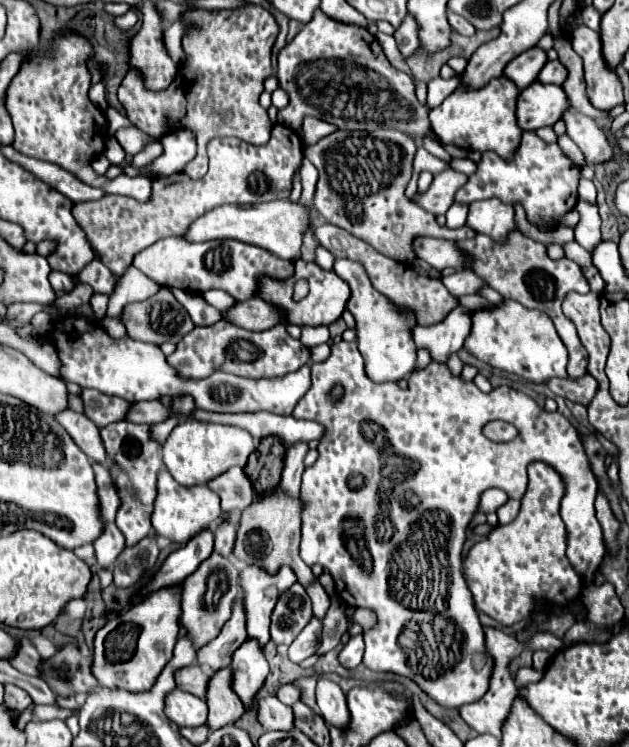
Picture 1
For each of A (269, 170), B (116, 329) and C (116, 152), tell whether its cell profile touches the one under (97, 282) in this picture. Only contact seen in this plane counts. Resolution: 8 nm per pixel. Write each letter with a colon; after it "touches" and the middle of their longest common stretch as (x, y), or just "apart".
A: touches (107, 268)
B: apart
C: apart

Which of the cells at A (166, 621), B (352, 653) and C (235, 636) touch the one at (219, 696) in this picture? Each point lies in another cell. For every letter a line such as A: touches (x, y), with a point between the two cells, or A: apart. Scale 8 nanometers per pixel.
A: apart
B: apart
C: touches (220, 668)

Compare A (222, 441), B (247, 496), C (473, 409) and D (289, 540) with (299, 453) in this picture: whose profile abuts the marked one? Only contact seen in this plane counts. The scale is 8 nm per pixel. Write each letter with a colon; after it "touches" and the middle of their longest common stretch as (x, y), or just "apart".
A: apart
B: apart
C: touches (301, 481)
D: touches (287, 493)

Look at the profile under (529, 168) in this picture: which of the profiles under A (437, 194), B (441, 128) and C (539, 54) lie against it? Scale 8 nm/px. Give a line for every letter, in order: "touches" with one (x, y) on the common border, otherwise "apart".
A: touches (459, 189)
B: touches (504, 158)
C: apart

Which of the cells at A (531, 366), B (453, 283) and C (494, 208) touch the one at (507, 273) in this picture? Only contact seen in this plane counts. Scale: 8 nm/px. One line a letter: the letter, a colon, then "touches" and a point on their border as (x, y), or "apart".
A: touches (551, 322)
B: touches (479, 276)
C: touches (495, 241)

